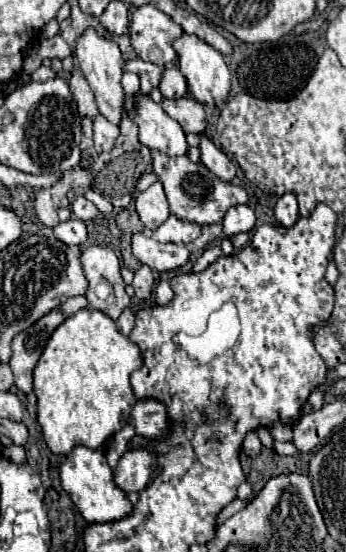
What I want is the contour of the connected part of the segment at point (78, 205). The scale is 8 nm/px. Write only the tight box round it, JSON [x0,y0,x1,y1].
[71,196,99,220]

